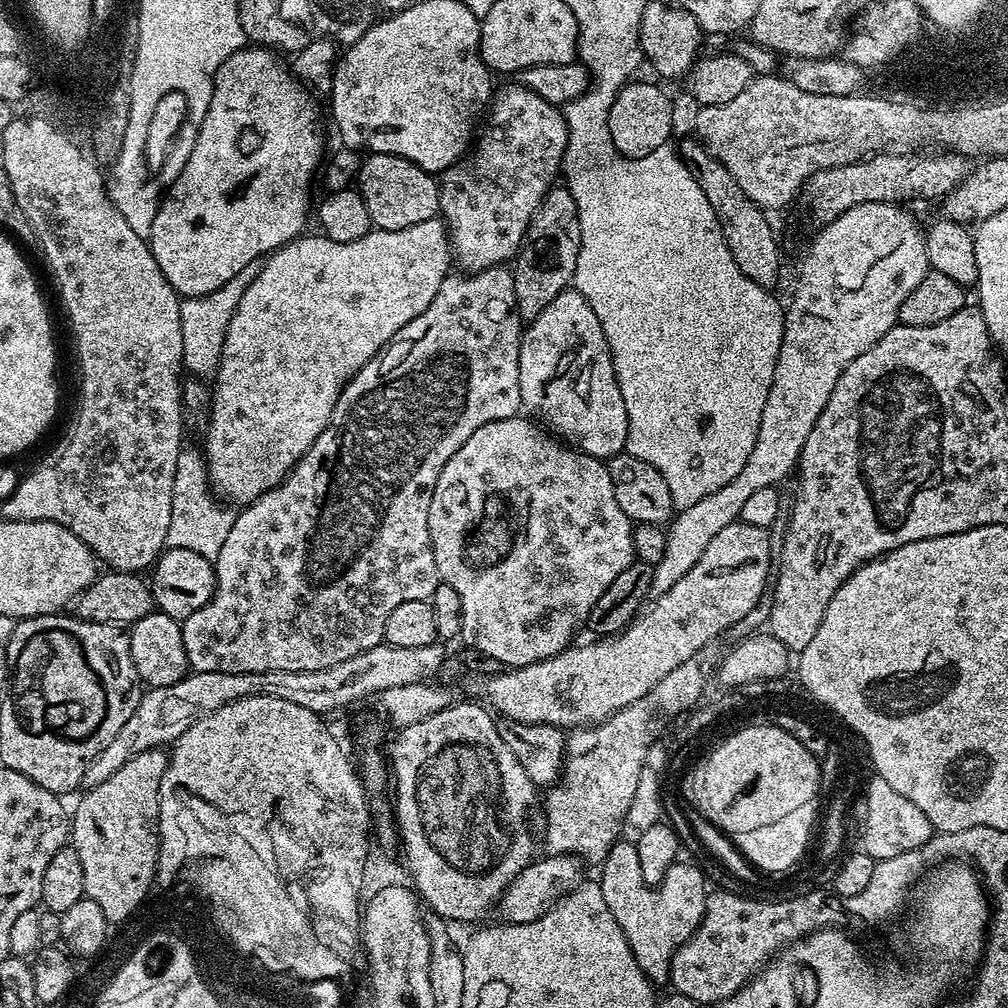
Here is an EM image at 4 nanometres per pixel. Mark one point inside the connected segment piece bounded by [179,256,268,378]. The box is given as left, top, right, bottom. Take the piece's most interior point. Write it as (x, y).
(204, 319)

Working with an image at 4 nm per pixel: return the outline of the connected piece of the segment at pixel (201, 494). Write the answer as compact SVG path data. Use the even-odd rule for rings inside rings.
M191 442L180 445L177 469L174 476L173 505L167 530L167 545L172 548L192 549L207 560L215 561L219 550L236 521L235 509L220 503L208 480L207 464L201 449Z

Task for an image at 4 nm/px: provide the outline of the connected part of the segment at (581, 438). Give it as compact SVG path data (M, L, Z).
M569 290L558 294L558 298L554 298L554 302L550 302L550 306L523 329L520 338L520 402L525 413L533 412L528 414L561 441L597 456L599 460L607 461L627 449L626 402L622 402L622 390L618 390L610 346L606 334L602 334L598 314L590 310L590 302L586 302L582 293Z

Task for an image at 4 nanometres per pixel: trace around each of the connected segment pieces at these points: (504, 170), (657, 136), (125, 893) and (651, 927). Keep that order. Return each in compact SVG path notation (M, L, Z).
M518 82L495 89L474 147L438 176L439 215L448 229L455 263L460 263L465 273L507 265L519 252L534 210L538 210L542 198L561 175L567 140L564 114L557 105L546 102L546 98L542 98L534 90L522 87Z
M629 82L619 89L616 97L611 97L607 105L608 129L612 145L620 155L637 160L654 154L658 146L669 143L672 136L672 100L656 84L635 84Z
M159 748L138 754L126 762L122 770L110 774L106 782L87 789L83 793L85 796L76 804L76 813L71 813L70 844L78 850L78 858L82 858L82 871L86 878L84 895L99 905L106 919L127 915L148 885L155 859L156 785L161 772L168 766L168 758L169 753Z
M621 838L612 845L598 868L602 898L606 898L610 914L614 914L618 926L622 926L638 966L656 986L668 980L670 962L702 922L710 895L709 889L704 889L703 870L696 864L684 863L672 864L658 887L647 884L642 878L642 866L638 866L635 843L631 839Z

